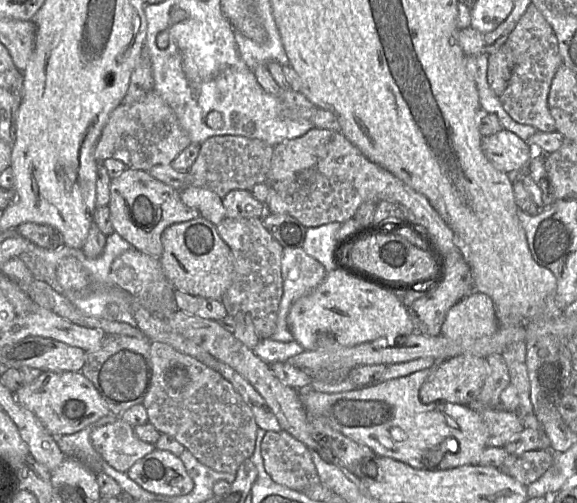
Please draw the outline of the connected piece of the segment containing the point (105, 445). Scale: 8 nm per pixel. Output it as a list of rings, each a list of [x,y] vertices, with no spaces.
[[[117,417],[104,426],[91,430],[91,444],[115,470],[126,473],[131,466],[155,450],[155,445],[141,441],[131,425]]]

